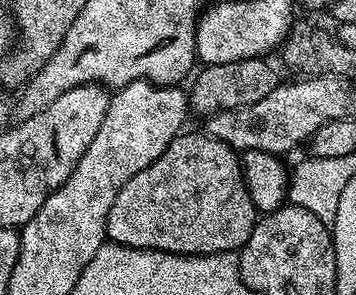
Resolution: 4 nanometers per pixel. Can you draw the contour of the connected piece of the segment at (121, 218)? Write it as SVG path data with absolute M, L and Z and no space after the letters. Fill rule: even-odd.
M203 131L187 132L175 136L166 152L146 166L146 170L138 170L138 174L134 174L134 178L118 190L104 226L111 243L127 248L177 252L183 256L209 256L215 252L236 252L248 241L258 213L244 185L244 171L240 168L238 152Z

